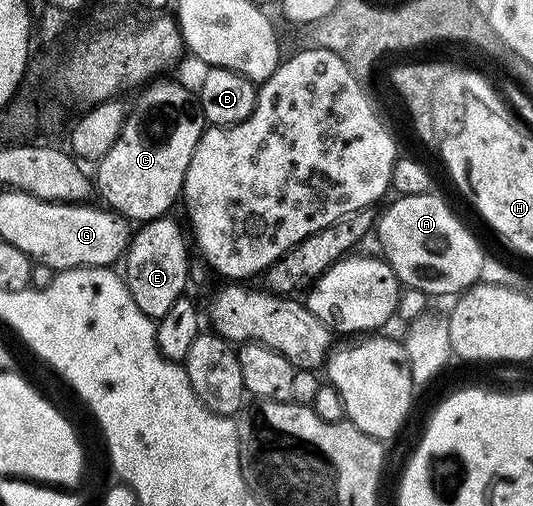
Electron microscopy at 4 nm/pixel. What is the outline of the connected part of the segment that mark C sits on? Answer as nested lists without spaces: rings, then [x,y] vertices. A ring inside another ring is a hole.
[[[159,78],[154,81],[156,83],[152,86],[152,88],[147,88],[143,93],[140,94],[139,97],[135,100],[135,105],[130,105],[129,111],[126,113],[123,129],[119,132],[119,137],[117,138],[117,142],[113,142],[113,146],[109,150],[109,154],[105,154],[103,159],[98,161],[97,168],[99,168],[99,174],[96,178],[95,176],[95,186],[97,192],[103,196],[103,201],[108,207],[120,214],[120,216],[124,216],[124,218],[133,221],[133,222],[142,222],[145,220],[153,220],[159,216],[166,215],[170,210],[171,206],[176,204],[176,202],[180,199],[183,190],[183,182],[185,178],[185,170],[189,170],[189,162],[193,158],[193,150],[197,150],[197,142],[201,138],[201,134],[203,133],[205,127],[205,121],[203,118],[203,112],[199,108],[199,101],[197,99],[196,93],[194,91],[191,92],[186,88],[183,84],[178,84],[175,80],[161,80],[165,78]]]

